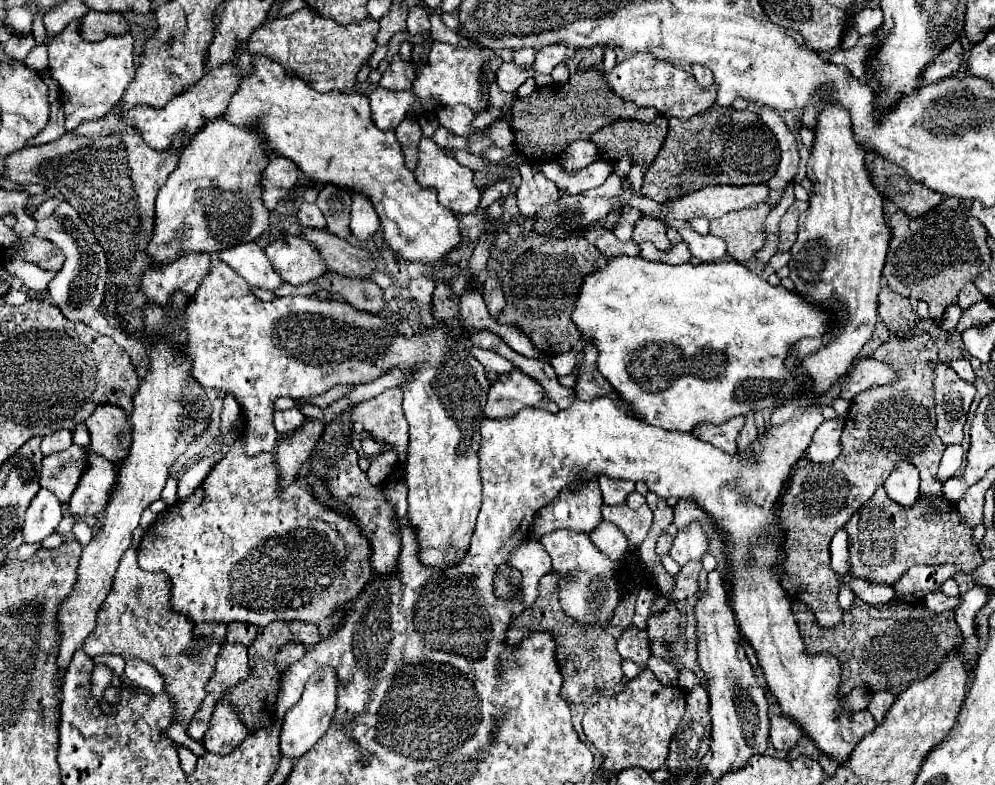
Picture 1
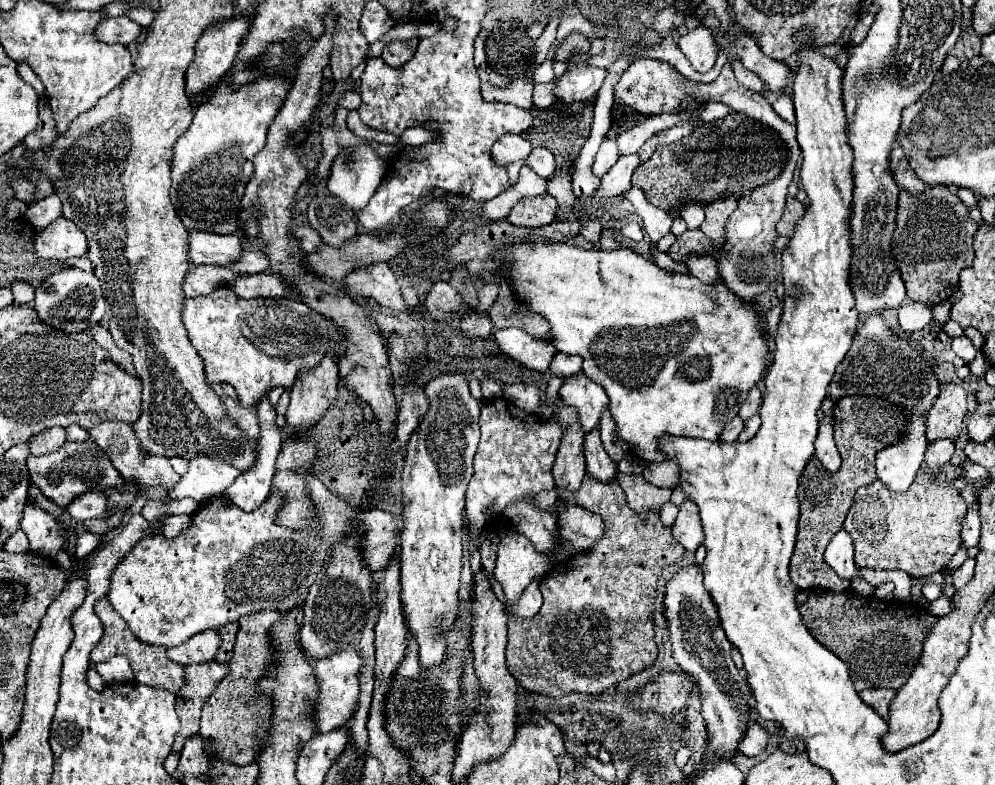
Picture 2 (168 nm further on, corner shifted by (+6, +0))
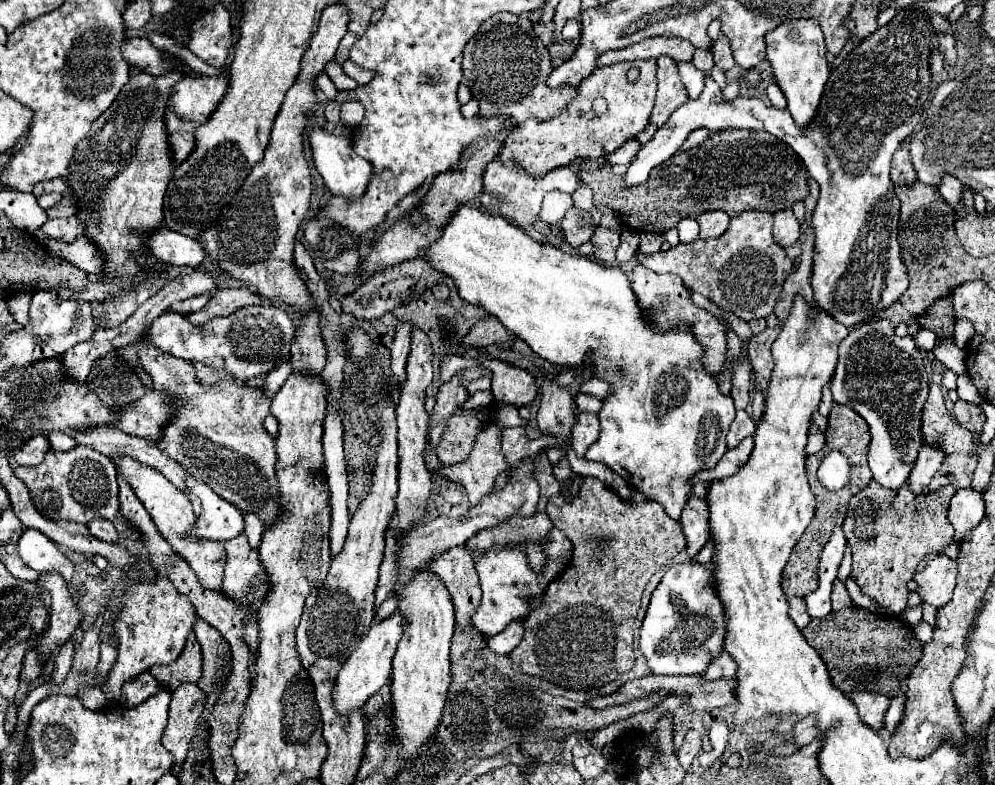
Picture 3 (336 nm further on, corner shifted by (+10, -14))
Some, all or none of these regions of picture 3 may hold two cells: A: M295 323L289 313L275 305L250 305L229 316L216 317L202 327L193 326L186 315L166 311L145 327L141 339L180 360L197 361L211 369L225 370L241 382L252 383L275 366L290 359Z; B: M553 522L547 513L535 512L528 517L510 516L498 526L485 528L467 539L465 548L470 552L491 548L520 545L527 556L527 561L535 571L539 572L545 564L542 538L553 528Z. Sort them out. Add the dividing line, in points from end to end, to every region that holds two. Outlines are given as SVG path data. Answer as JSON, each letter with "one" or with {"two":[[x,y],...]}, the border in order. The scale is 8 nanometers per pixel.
{"A":"one","B":"one"}

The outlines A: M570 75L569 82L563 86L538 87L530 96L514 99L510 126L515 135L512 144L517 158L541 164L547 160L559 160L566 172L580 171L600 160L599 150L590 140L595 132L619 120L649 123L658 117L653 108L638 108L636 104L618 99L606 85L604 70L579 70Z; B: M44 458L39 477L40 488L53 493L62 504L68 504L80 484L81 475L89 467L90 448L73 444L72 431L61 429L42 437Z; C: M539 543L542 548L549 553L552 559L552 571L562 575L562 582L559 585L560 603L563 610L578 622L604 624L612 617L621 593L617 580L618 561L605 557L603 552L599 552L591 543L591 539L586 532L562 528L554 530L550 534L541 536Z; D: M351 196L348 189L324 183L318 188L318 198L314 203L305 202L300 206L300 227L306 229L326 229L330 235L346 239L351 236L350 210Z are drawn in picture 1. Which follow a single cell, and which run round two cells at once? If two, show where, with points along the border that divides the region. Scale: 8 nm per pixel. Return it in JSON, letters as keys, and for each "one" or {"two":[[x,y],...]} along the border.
{"A":{"two":[[589,140],[574,140],[560,154],[559,159]]},"B":{"two":[[73,444],[61,451],[54,451],[44,456]]},"C":"one","D":{"two":[[313,204],[325,218],[326,228]]}}

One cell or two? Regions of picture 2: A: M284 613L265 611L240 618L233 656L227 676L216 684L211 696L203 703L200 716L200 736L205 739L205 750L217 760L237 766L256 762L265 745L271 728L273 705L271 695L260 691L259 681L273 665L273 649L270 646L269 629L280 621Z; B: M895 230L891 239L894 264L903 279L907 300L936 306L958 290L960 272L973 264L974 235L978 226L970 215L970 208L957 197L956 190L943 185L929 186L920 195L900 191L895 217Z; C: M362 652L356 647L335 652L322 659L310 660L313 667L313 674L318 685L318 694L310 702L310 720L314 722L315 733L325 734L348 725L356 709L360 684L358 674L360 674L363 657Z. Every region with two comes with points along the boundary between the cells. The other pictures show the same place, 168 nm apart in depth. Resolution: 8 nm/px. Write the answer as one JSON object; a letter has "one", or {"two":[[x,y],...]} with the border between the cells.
{"A":"one","B":"one","C":"one"}

